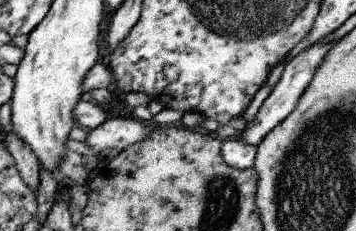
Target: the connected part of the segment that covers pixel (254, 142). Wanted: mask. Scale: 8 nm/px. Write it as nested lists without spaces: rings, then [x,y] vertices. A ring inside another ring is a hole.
[[[334,43],[324,45],[314,44],[310,48],[298,53],[285,62],[285,69],[278,82],[274,85],[270,96],[266,98],[261,110],[256,113],[254,120],[247,122],[245,129],[237,134],[237,138],[244,144],[257,147],[262,139],[275,127],[278,126],[295,109],[296,103],[300,100],[302,93],[310,84],[318,66],[325,58],[326,53],[331,50]]]

